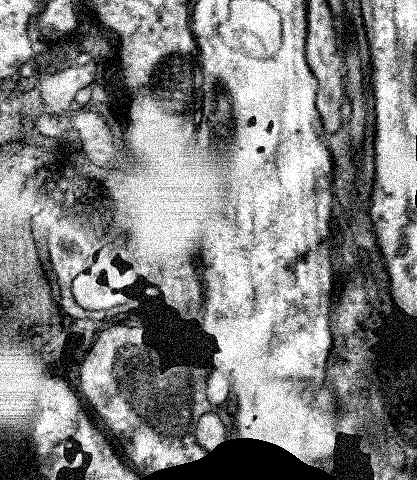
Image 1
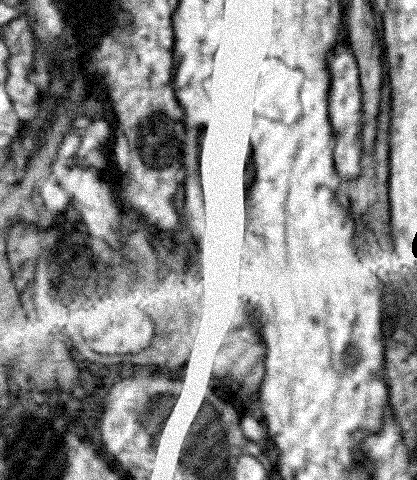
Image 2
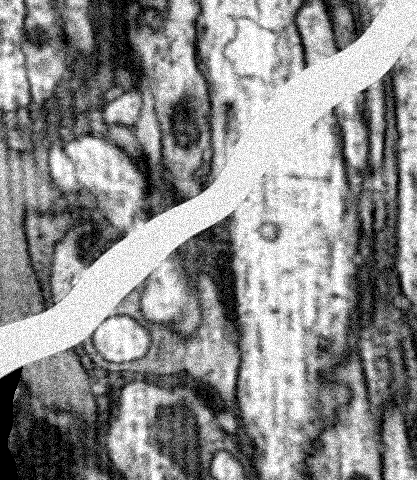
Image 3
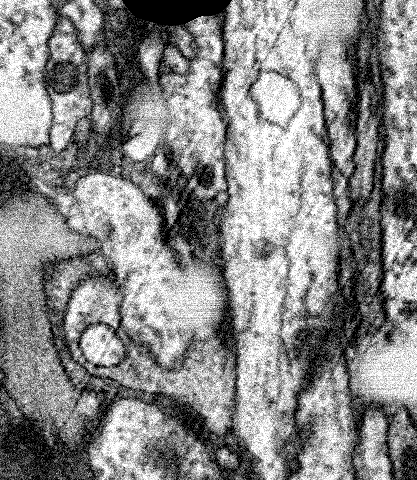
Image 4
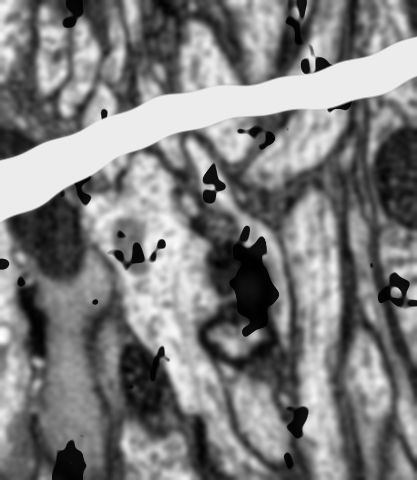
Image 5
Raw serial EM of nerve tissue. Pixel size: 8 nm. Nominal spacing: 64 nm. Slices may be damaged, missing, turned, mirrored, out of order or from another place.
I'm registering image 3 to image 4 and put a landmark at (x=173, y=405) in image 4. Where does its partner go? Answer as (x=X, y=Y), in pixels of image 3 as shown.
(x=186, y=388)

